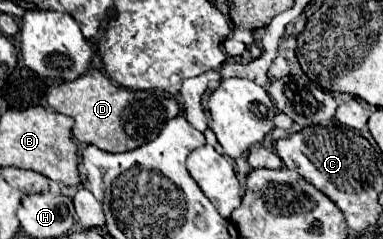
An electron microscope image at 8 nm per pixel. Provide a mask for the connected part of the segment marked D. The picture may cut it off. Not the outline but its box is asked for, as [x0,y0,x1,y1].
[47,70,179,152]

